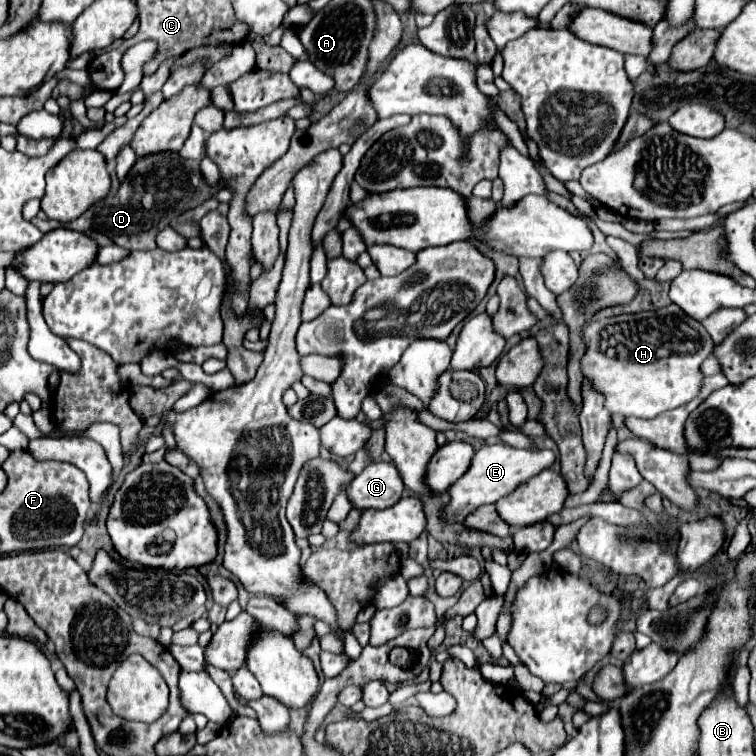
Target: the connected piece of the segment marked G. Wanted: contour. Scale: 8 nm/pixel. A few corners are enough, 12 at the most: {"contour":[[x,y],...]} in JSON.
{"contour":[[392,462],[368,464],[346,488],[358,510],[388,508],[404,482]]}

